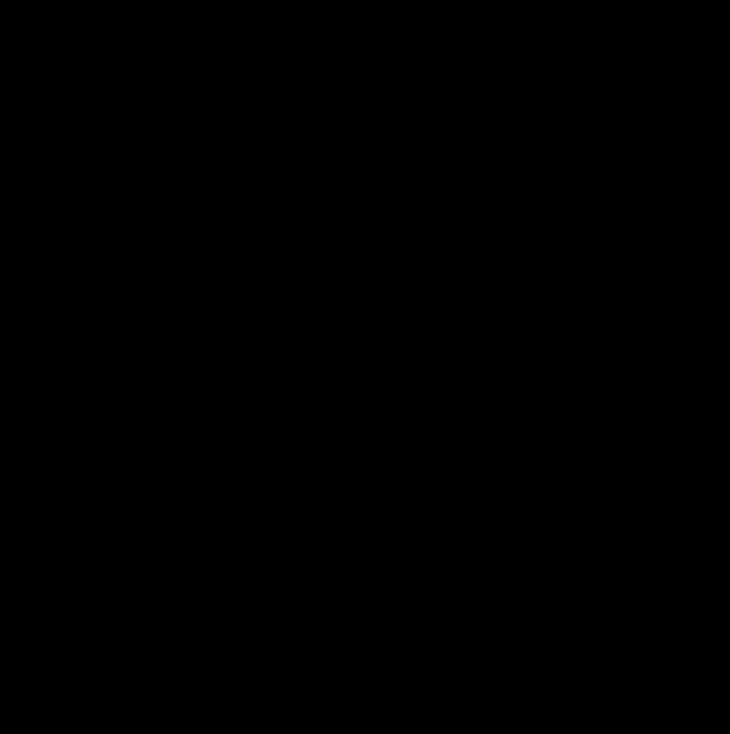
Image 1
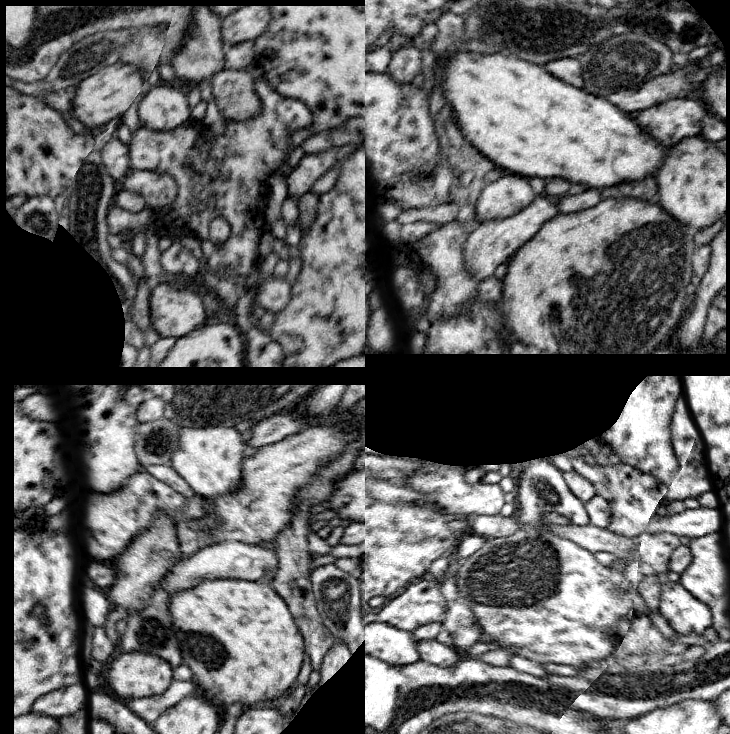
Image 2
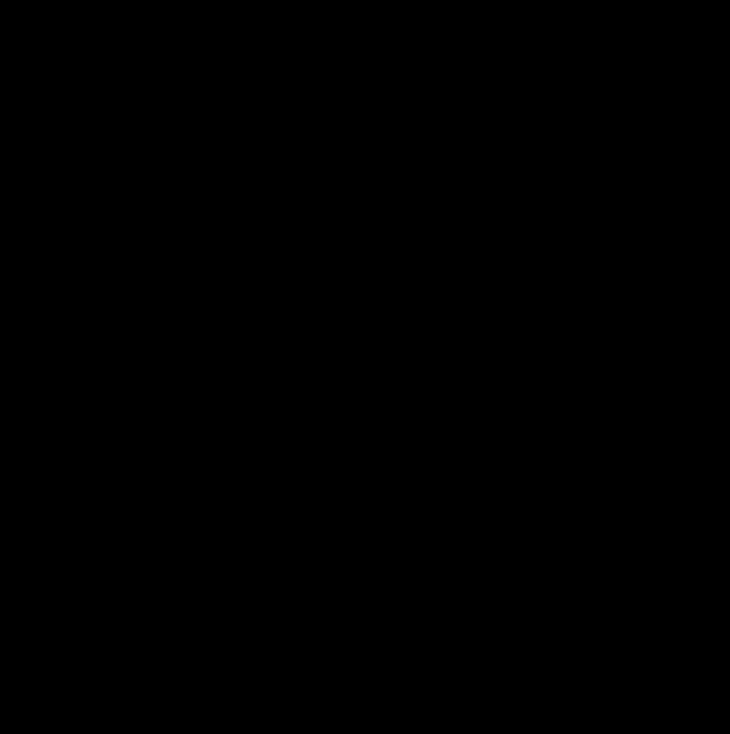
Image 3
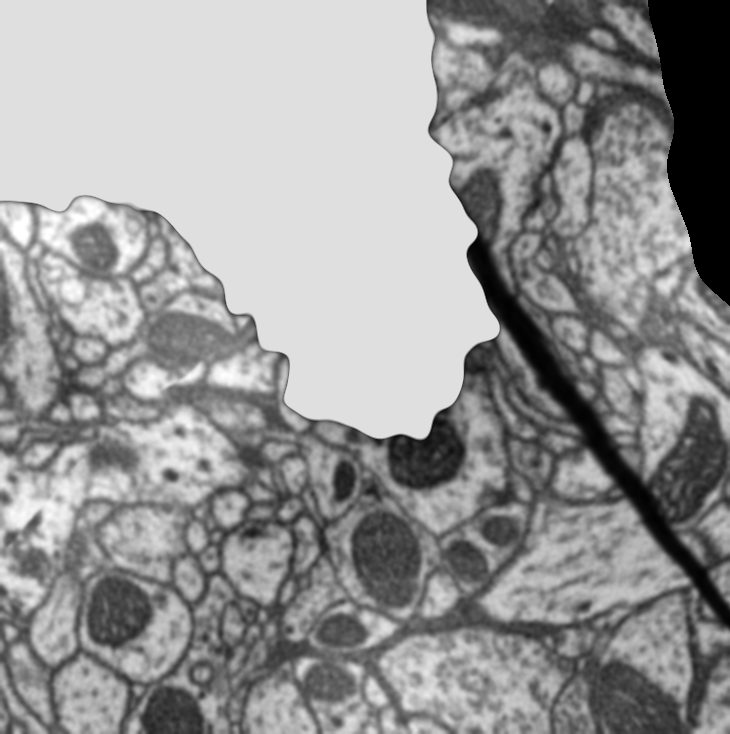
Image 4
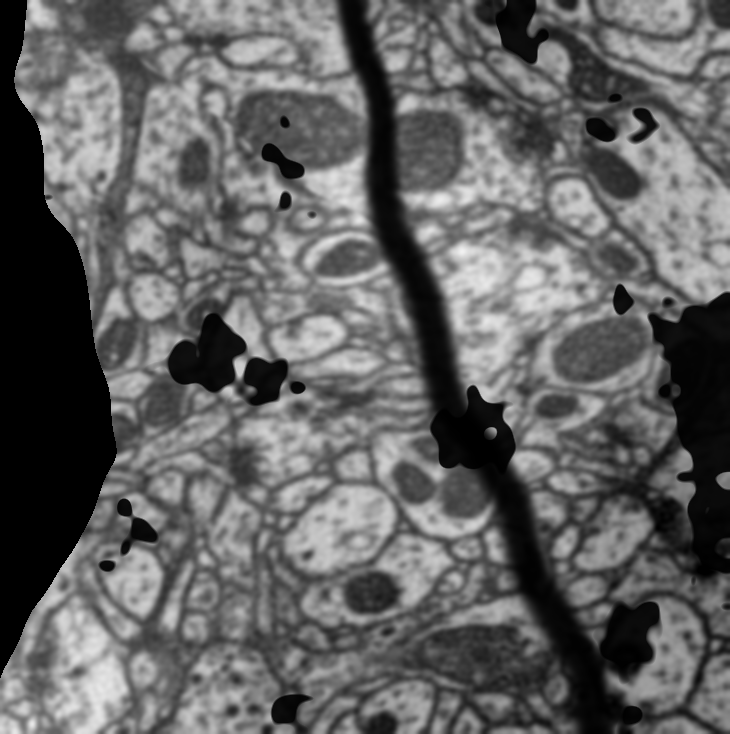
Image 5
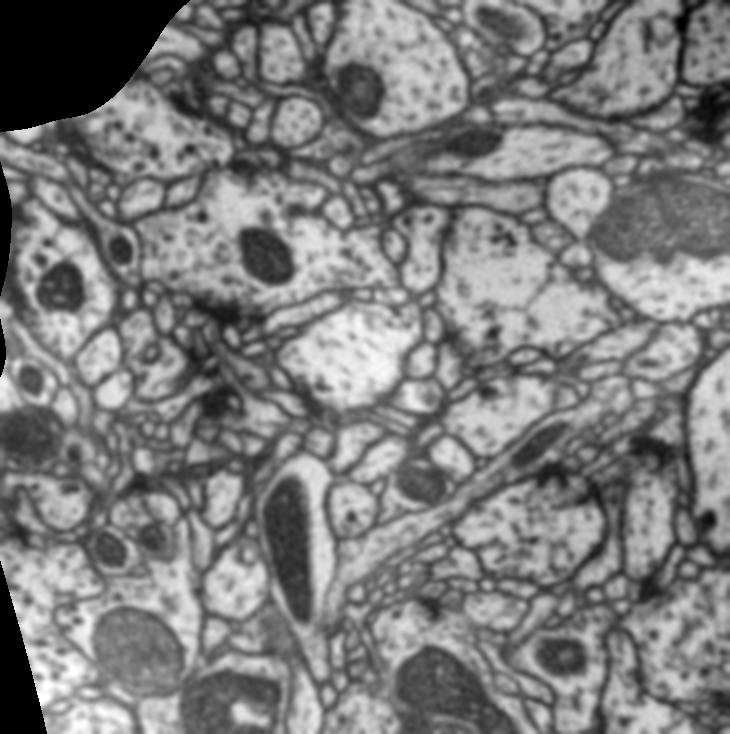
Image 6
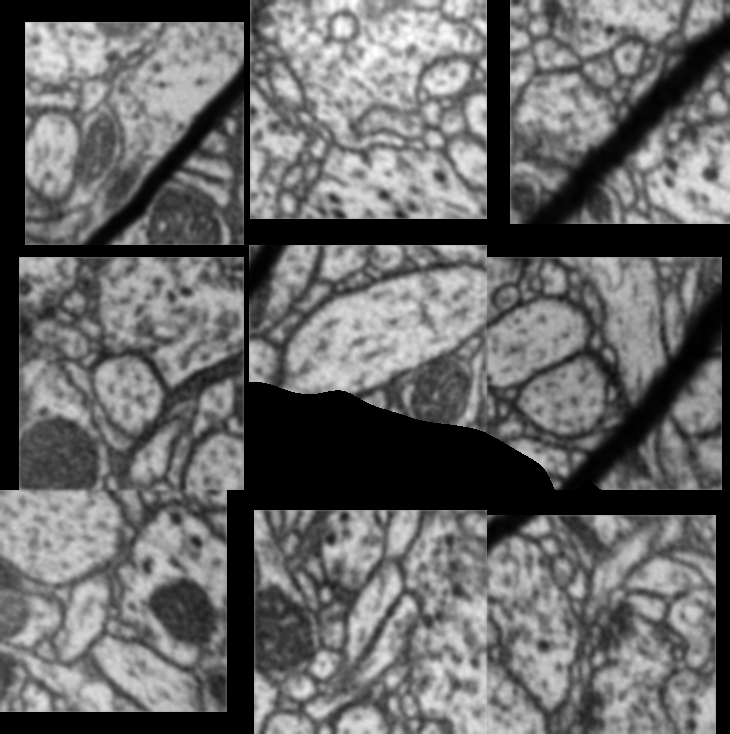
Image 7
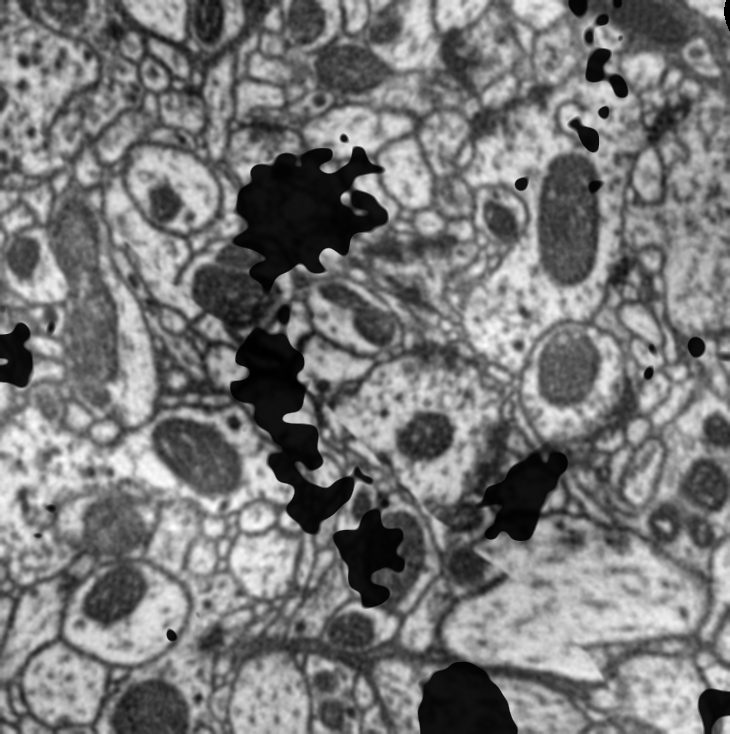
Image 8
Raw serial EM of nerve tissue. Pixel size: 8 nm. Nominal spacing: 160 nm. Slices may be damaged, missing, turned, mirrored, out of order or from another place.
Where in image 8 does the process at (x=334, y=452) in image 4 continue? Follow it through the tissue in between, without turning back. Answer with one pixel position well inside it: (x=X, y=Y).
(x=360, y=500)

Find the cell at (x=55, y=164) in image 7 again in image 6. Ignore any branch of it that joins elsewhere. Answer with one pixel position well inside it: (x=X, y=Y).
(x=240, y=578)

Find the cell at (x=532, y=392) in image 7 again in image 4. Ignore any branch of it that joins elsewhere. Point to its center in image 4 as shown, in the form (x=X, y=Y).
(x=90, y=703)

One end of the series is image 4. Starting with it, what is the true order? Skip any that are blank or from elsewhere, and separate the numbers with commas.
4, 8, 5, 6, 2, 7

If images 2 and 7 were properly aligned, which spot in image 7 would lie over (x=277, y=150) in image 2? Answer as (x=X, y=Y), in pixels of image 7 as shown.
(x=334, y=104)

